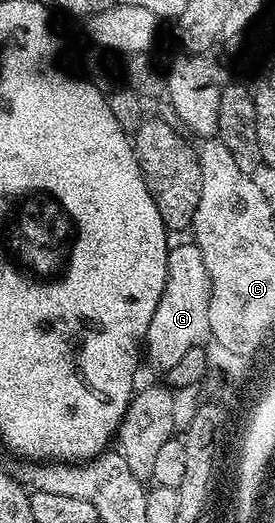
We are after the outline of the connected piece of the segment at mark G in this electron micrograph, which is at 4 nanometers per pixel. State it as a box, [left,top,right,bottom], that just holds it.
[143,244,209,371]

